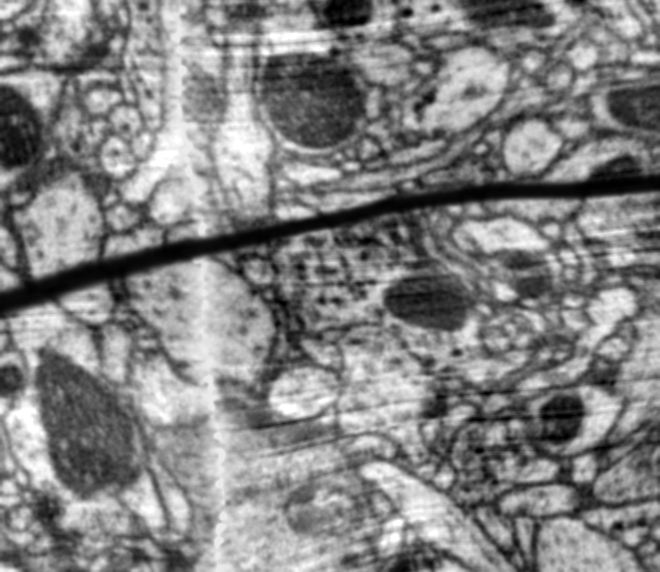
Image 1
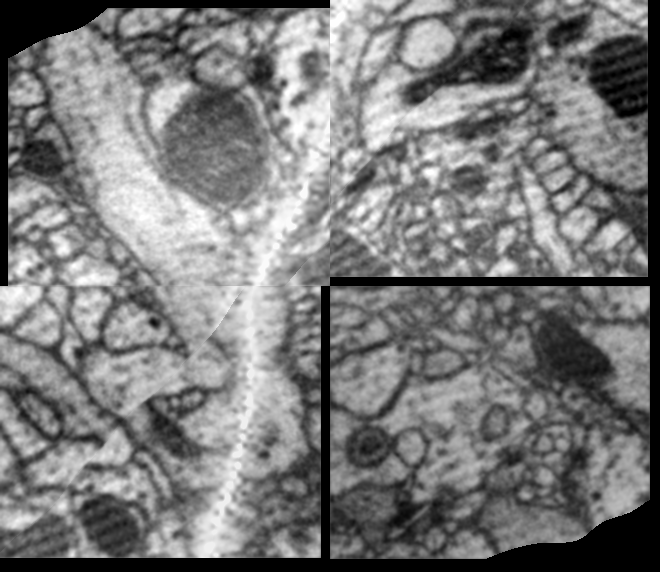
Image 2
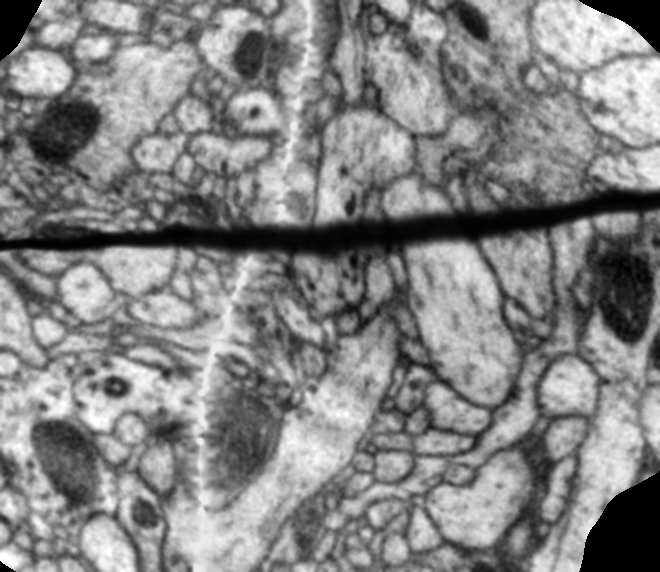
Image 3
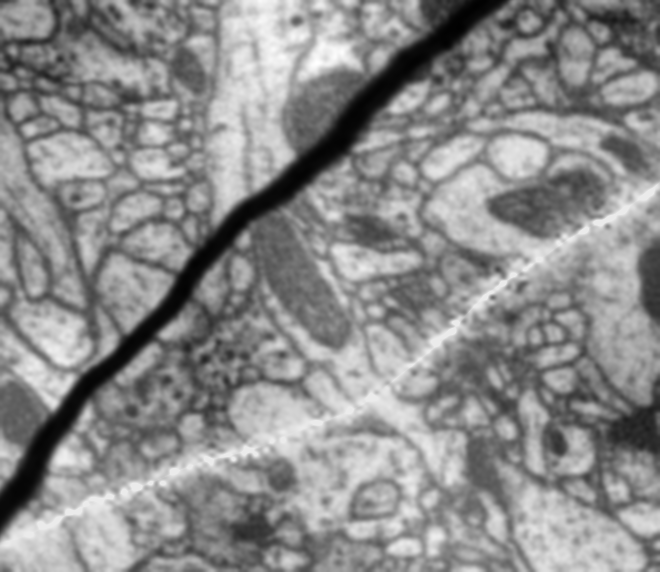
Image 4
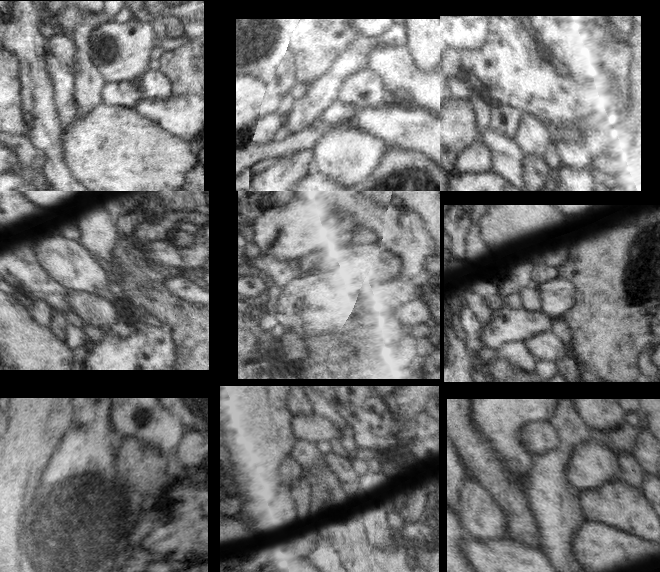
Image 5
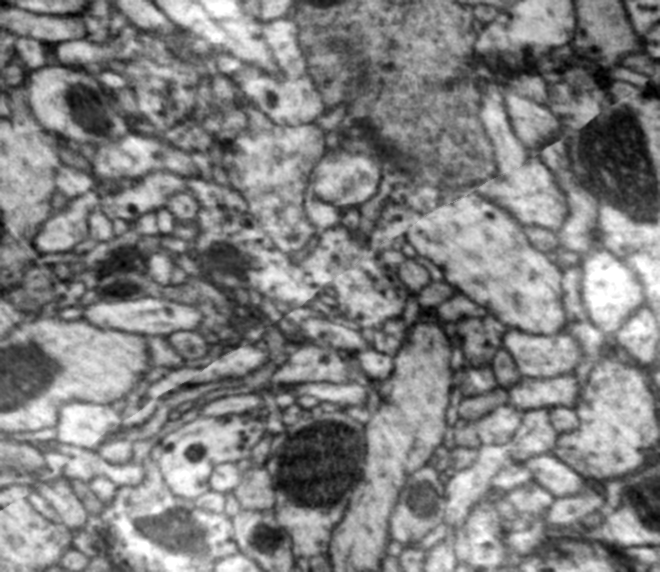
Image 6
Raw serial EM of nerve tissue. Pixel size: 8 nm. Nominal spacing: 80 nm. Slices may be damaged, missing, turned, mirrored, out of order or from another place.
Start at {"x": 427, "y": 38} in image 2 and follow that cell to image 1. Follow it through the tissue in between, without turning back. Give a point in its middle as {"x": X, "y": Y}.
{"x": 528, "y": 149}

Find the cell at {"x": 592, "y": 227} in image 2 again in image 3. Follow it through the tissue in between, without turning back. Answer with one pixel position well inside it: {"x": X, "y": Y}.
{"x": 193, "y": 116}

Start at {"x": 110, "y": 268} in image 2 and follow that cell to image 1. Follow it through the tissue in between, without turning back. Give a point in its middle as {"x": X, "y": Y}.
{"x": 168, "y": 207}

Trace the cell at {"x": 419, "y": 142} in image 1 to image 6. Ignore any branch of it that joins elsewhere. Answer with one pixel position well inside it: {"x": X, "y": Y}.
{"x": 232, "y": 403}

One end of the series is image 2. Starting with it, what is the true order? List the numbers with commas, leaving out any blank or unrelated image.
2, 4, 5, 3, 6, 1

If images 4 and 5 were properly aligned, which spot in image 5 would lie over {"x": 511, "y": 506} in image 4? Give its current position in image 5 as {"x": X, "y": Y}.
{"x": 58, "y": 118}

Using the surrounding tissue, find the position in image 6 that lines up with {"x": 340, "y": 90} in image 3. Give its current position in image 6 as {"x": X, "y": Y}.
{"x": 222, "y": 134}

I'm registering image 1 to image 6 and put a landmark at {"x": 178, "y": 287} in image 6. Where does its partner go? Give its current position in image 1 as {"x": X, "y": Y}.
{"x": 470, "y": 271}

